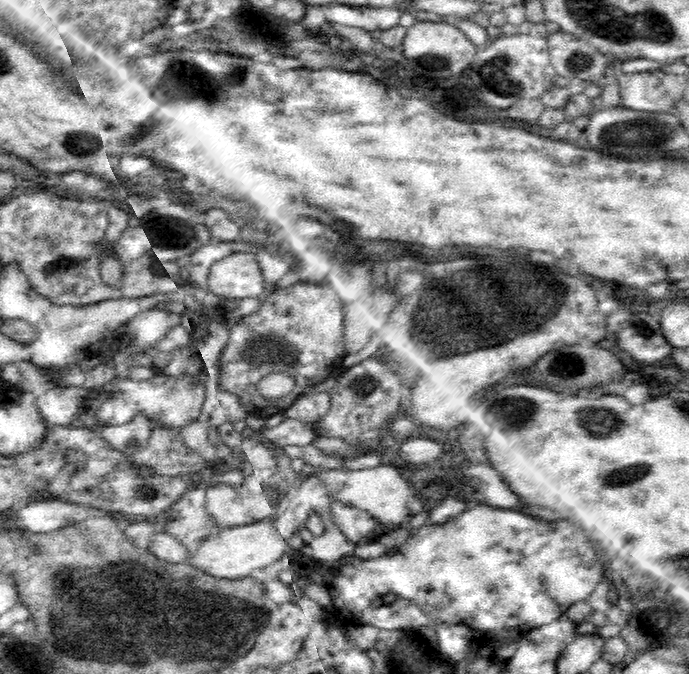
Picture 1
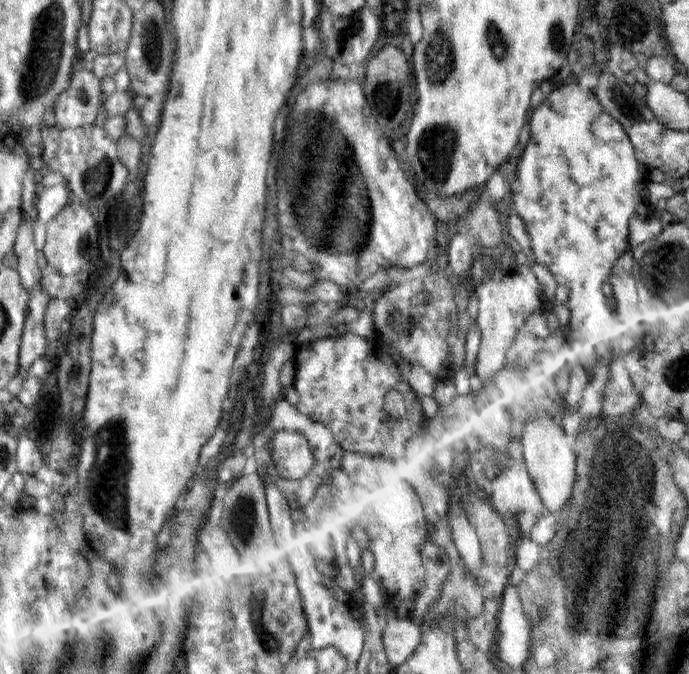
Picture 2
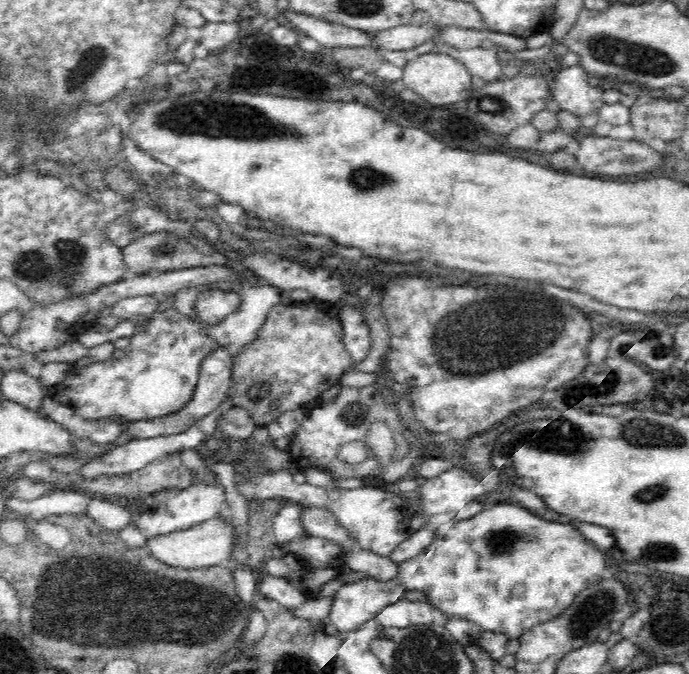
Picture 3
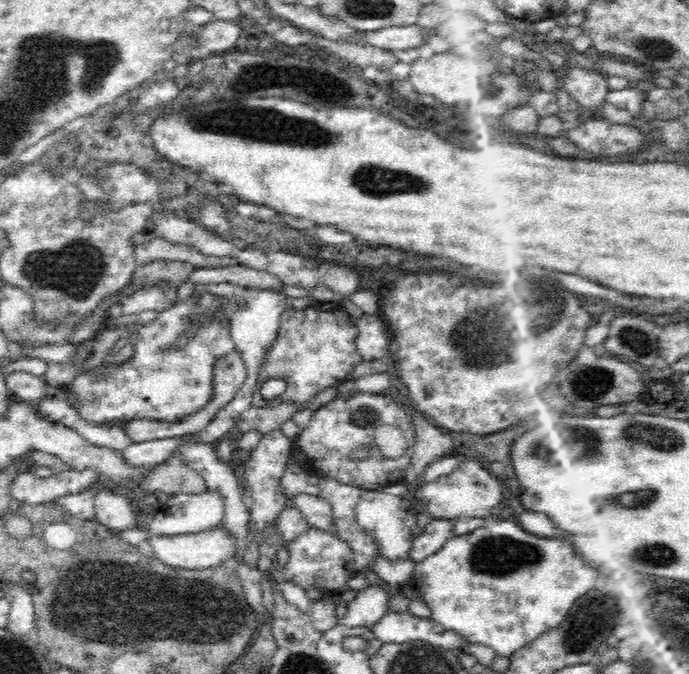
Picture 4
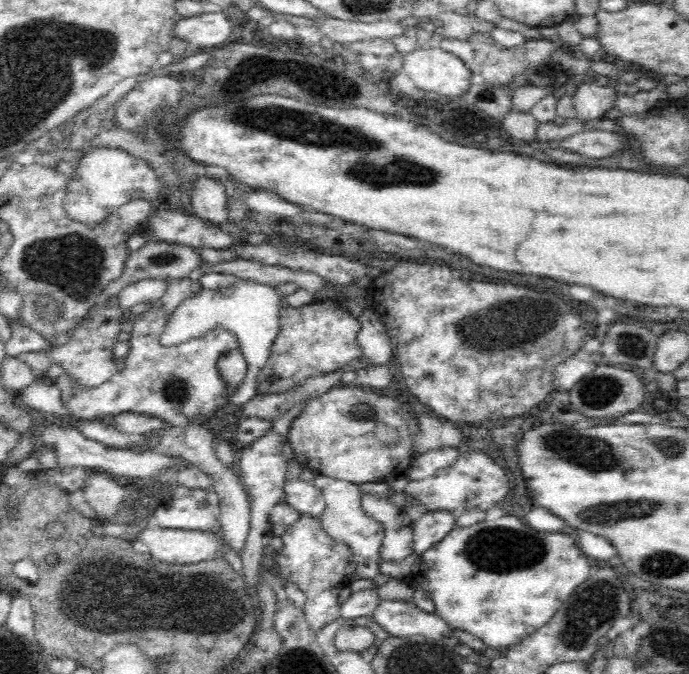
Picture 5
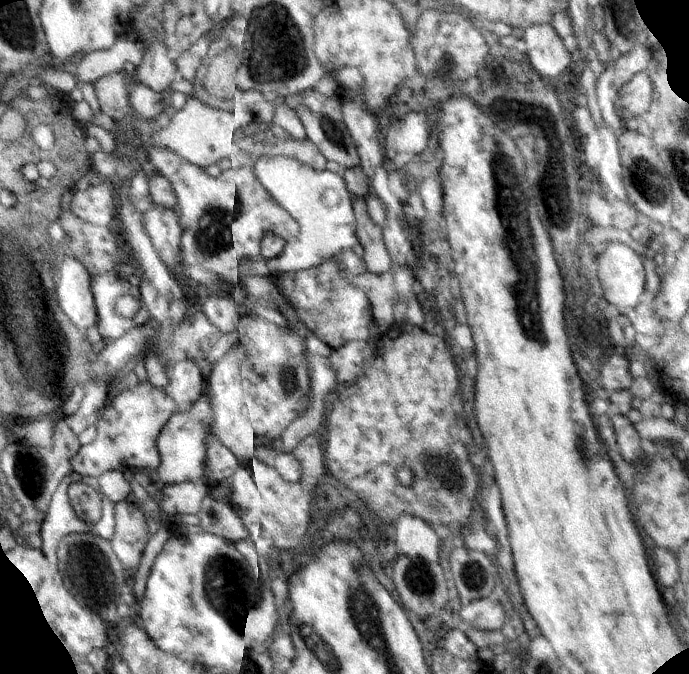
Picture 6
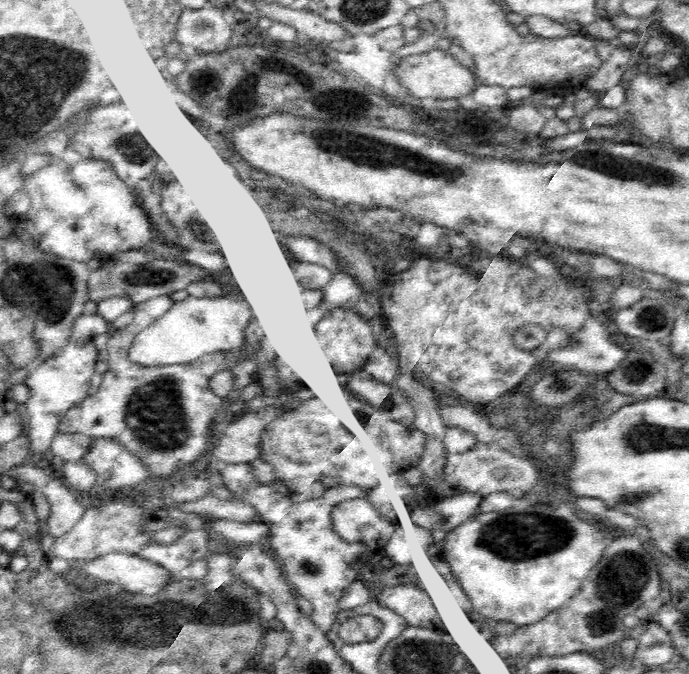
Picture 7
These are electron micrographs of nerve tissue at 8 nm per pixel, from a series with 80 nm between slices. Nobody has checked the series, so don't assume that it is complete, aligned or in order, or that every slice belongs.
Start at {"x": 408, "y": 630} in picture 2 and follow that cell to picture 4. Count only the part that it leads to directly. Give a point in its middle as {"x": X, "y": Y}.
{"x": 22, "y": 386}

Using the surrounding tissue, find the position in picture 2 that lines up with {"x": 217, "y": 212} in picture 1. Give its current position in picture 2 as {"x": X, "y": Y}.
{"x": 224, "y": 470}

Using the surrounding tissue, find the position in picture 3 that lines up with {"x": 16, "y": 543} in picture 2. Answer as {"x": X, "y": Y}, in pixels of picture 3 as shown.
{"x": 137, "y": 22}

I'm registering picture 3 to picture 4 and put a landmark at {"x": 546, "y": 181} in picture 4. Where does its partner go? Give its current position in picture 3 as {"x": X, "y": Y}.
{"x": 541, "y": 196}

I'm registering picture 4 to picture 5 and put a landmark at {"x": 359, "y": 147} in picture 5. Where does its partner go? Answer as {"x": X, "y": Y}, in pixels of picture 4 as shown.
{"x": 361, "y": 154}

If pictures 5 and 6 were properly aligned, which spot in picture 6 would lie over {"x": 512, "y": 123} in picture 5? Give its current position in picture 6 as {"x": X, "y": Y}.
{"x": 613, "y": 370}

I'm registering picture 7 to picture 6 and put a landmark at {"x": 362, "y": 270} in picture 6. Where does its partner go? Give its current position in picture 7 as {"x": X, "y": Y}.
{"x": 315, "y": 296}

